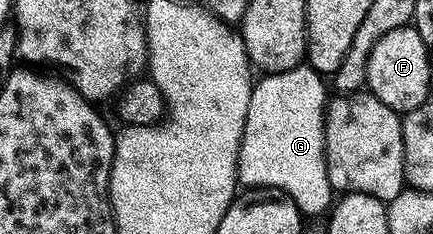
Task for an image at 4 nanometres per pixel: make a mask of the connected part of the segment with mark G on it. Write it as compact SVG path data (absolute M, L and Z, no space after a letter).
M309 66L289 68L283 72L272 72L252 87L252 98L248 102L248 118L238 151L238 179L250 188L279 188L296 202L303 217L318 216L331 207L332 189L326 169L326 106L328 95L322 85L323 77Z

